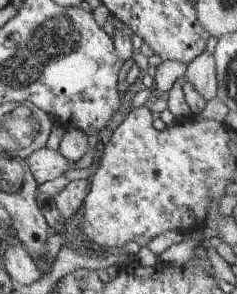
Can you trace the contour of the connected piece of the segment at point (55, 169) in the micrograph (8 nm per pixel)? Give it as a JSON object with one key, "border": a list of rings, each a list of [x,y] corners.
{"border":[[[47,147],[33,152],[26,162],[40,185],[63,175],[68,170],[68,159],[62,156],[59,150]]]}

